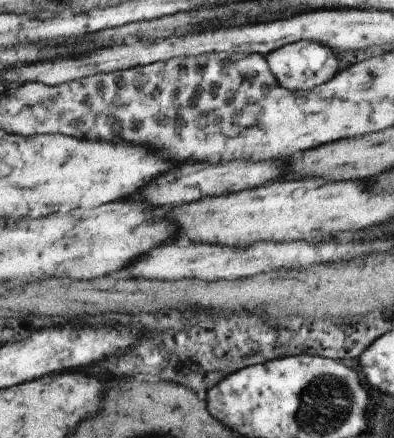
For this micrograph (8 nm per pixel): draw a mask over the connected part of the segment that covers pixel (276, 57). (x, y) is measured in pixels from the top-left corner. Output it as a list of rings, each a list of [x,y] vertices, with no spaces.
[[[300,40],[270,52],[265,58],[276,82],[293,92],[307,90],[307,88],[311,90],[337,74],[337,58],[335,58],[333,50],[323,44],[317,44],[317,42],[307,44],[307,40]]]

